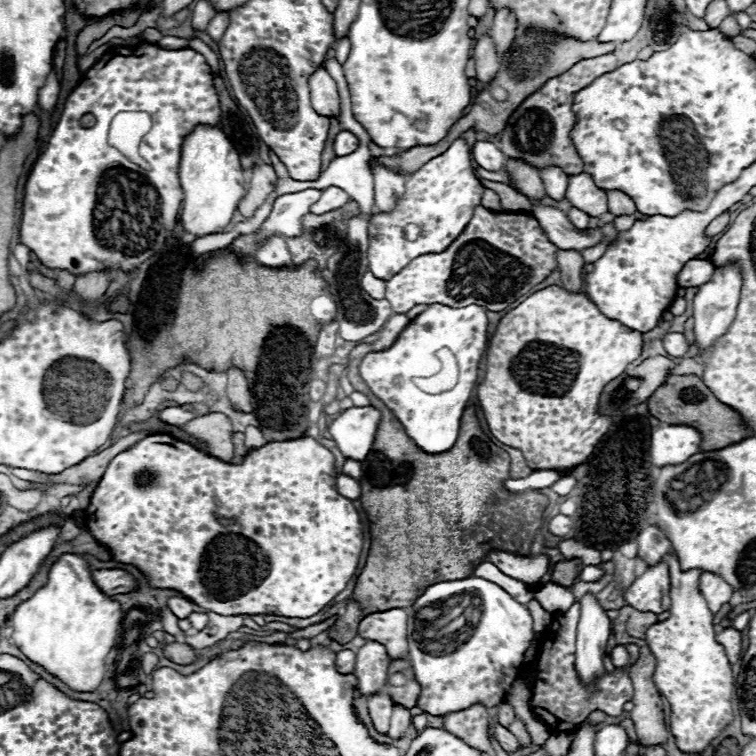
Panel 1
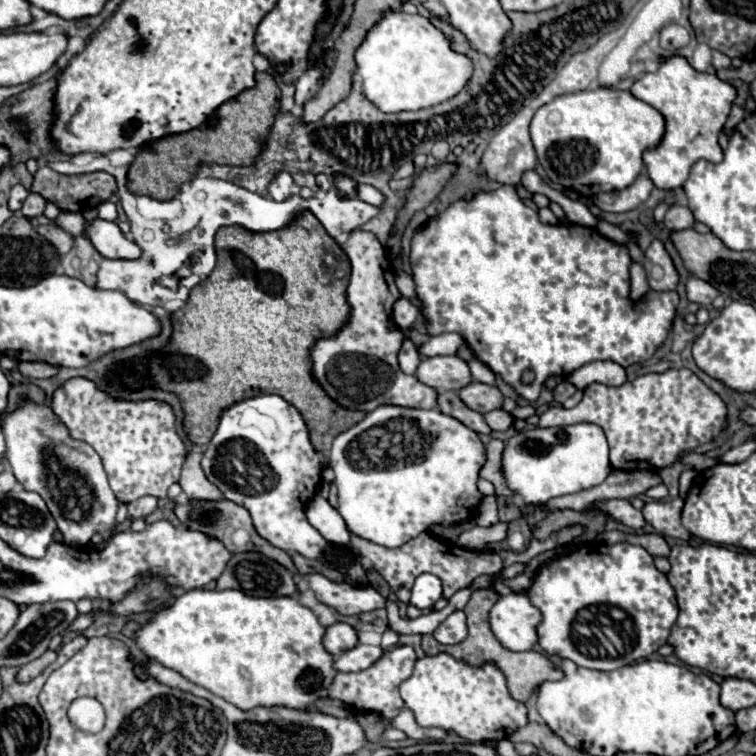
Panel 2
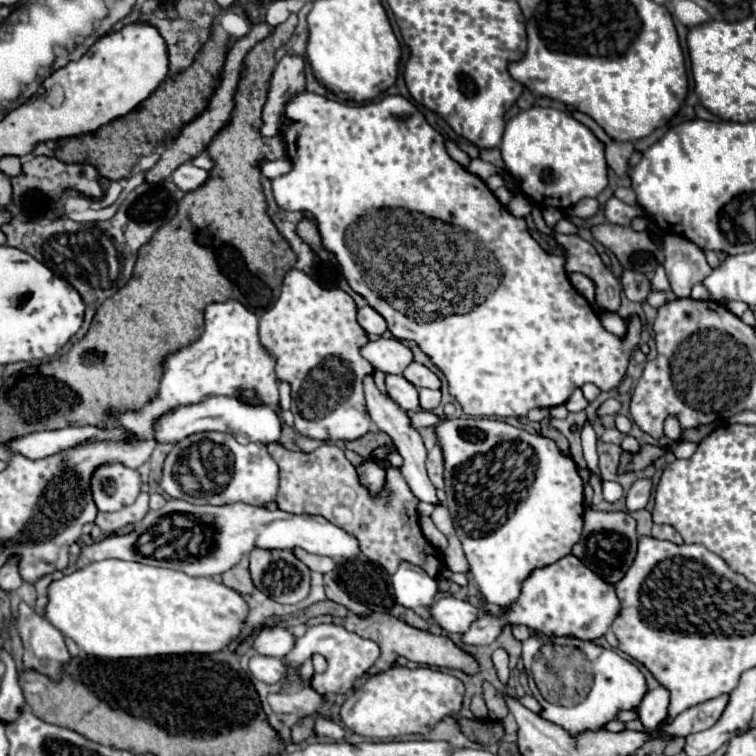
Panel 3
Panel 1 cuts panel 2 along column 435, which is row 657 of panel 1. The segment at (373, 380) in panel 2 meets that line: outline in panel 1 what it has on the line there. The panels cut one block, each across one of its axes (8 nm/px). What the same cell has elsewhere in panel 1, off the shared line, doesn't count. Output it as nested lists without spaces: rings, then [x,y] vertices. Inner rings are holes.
[[[394,608],[386,612],[374,612],[368,614],[360,626],[358,634],[364,640],[382,642],[386,646],[386,652],[392,660],[406,660],[408,658],[408,642],[406,642],[406,610]]]

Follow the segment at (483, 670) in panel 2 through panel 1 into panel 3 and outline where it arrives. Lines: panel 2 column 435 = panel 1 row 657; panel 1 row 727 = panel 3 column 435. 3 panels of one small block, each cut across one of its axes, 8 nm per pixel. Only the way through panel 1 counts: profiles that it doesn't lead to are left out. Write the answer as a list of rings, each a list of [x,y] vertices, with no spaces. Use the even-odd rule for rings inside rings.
[[[394,666],[368,676],[364,684],[340,706],[342,724],[368,738],[388,738],[404,734],[428,734],[442,718],[454,716],[462,708],[464,684],[440,670],[418,666]]]

